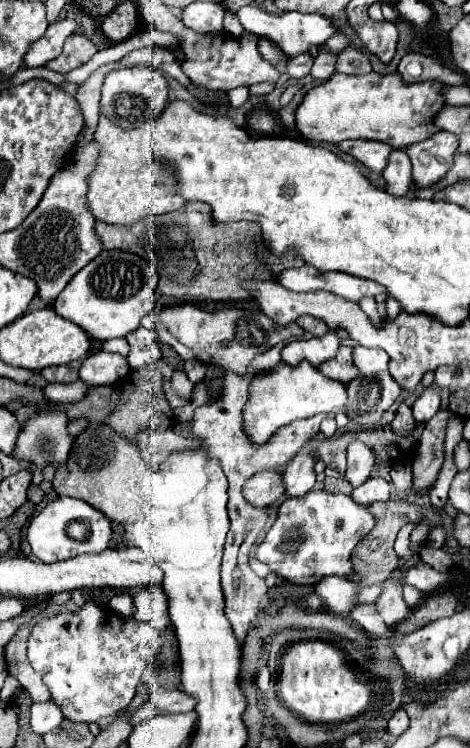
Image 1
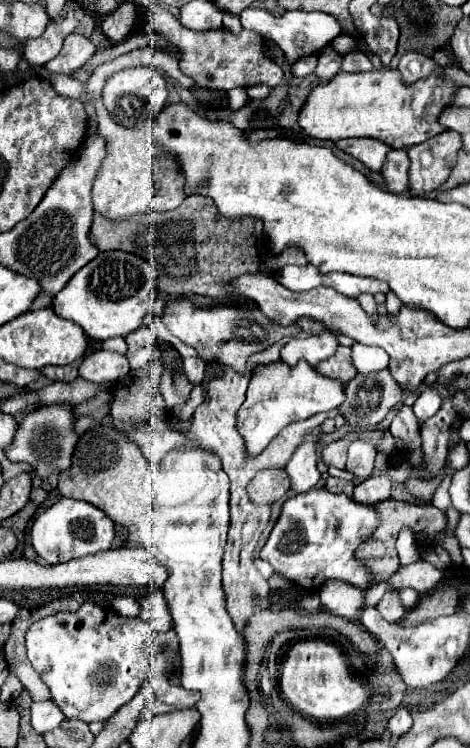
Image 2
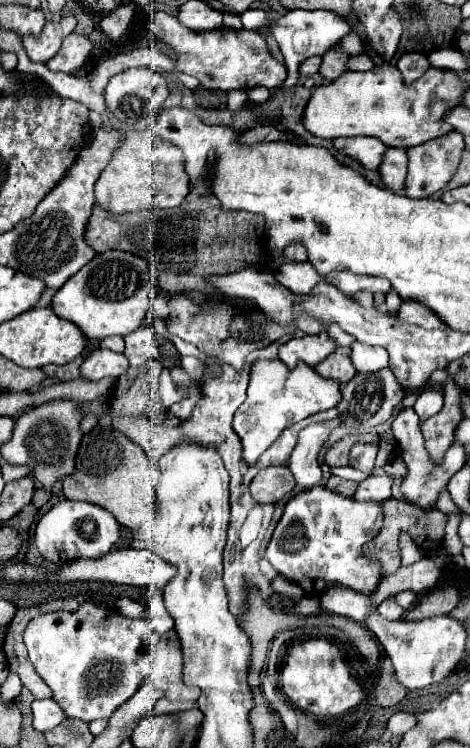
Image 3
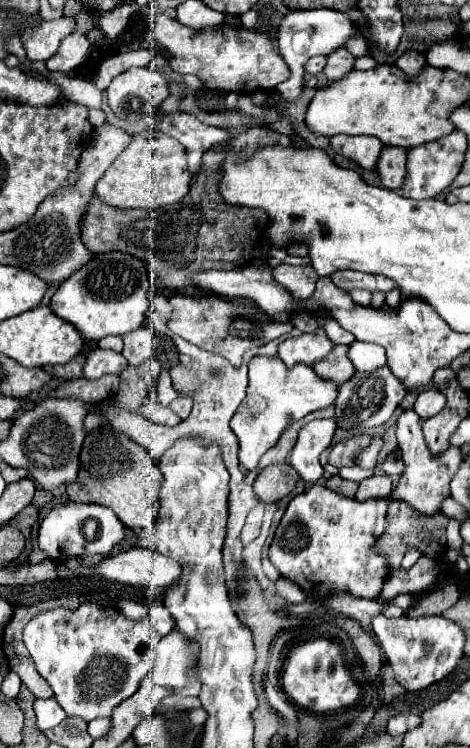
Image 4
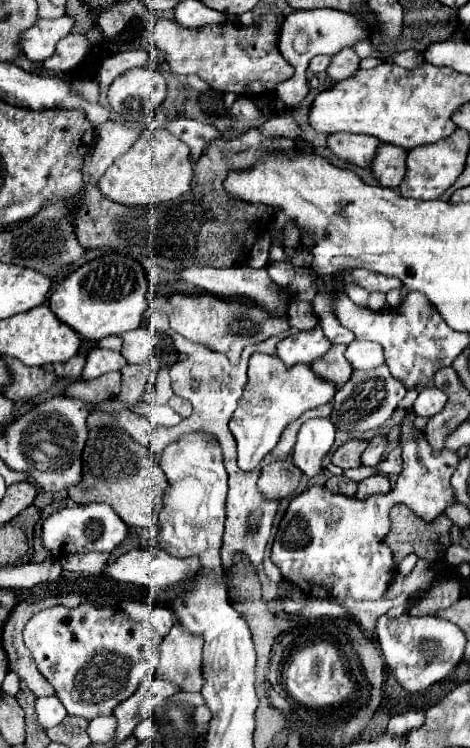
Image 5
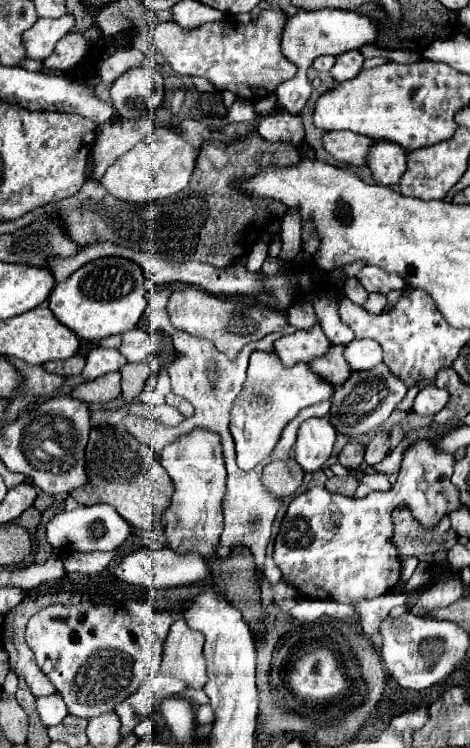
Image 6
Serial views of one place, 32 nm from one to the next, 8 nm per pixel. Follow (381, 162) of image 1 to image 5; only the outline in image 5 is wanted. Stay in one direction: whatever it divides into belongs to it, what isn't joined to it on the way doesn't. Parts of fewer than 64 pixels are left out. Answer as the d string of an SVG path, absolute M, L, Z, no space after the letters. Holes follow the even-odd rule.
M336 132L336 134L328 136L328 148L336 156L340 156L360 168L370 168L376 152L380 148L380 140L376 140L372 136Z

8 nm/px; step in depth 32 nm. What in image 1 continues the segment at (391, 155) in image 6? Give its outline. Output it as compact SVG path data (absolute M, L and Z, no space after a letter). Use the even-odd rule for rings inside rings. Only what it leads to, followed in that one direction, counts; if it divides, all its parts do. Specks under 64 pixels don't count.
M394 150L388 166L382 172L386 180L386 192L392 196L406 196L412 186L412 166L410 158L406 156L404 150Z

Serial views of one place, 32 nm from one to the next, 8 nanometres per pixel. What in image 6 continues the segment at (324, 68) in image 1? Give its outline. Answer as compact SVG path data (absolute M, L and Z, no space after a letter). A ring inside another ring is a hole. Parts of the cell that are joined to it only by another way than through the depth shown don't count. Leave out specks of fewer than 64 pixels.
M348 50L340 56L336 56L336 64L330 68L330 74L336 82L344 82L344 80L352 80L360 70L362 70L362 54L356 50Z

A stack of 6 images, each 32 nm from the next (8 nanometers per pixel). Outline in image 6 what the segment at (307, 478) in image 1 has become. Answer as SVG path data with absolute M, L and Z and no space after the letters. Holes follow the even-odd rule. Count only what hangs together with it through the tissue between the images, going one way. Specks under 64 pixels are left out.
M310 418L302 422L296 448L294 448L294 458L304 468L304 472L314 474L320 470L320 466L330 458L332 448L336 440L336 430L326 418Z

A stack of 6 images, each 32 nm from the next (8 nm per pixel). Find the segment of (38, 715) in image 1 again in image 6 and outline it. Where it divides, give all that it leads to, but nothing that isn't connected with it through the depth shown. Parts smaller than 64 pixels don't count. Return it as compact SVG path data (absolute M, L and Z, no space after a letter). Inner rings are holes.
M58 694L36 698L36 708L38 708L38 714L40 714L40 722L46 728L60 724L68 714L68 710L66 710L66 706L64 706L64 702Z

